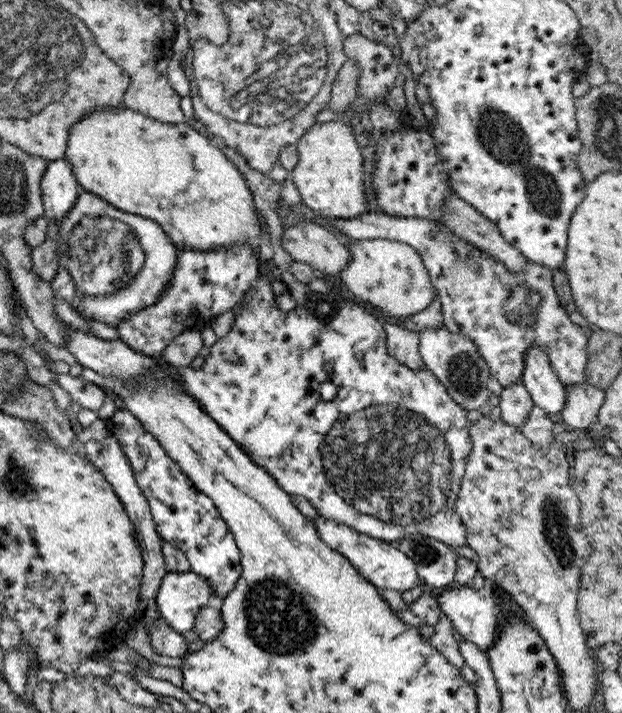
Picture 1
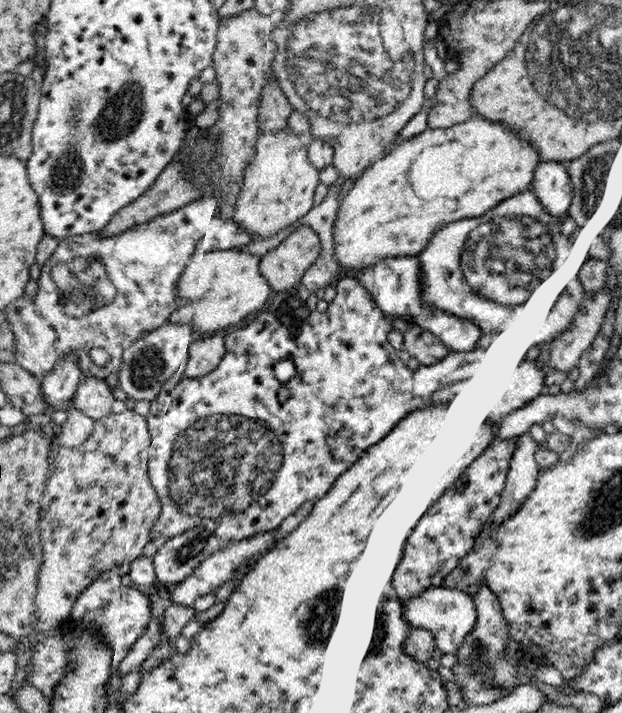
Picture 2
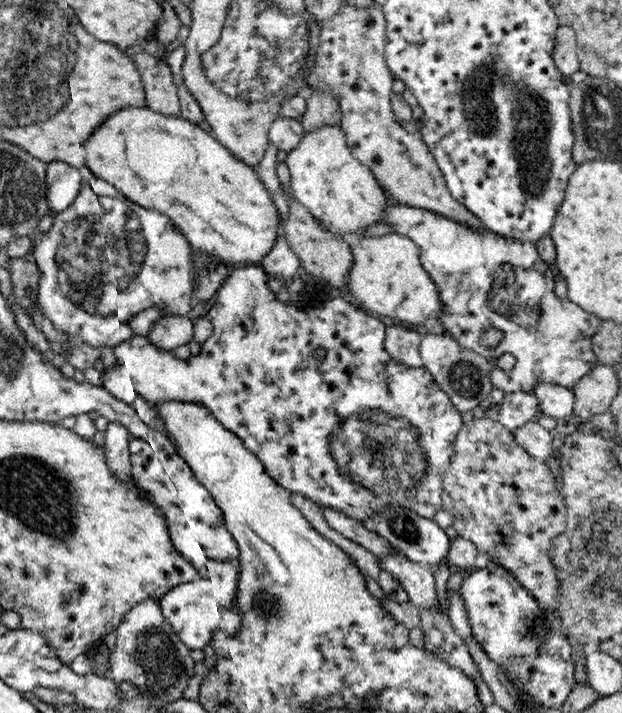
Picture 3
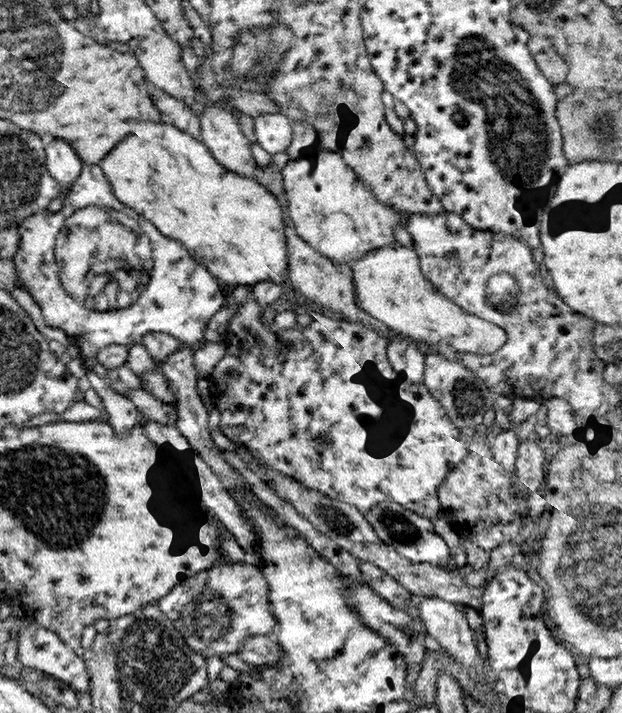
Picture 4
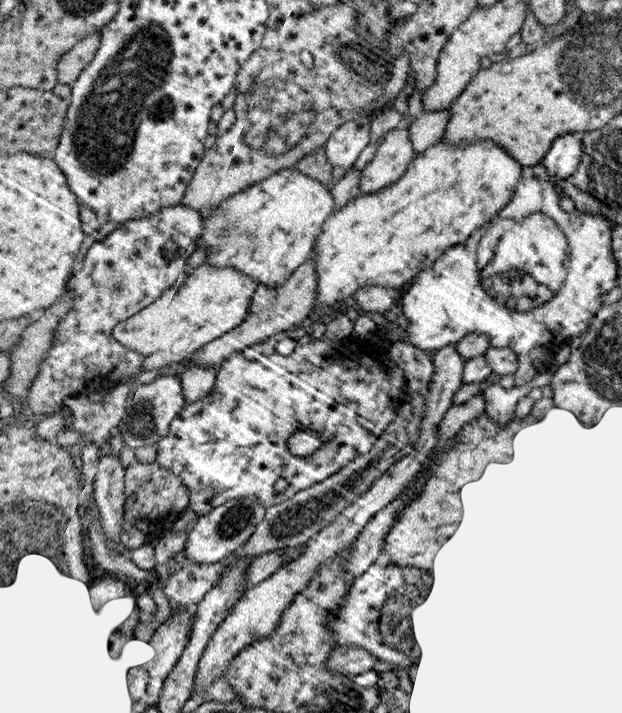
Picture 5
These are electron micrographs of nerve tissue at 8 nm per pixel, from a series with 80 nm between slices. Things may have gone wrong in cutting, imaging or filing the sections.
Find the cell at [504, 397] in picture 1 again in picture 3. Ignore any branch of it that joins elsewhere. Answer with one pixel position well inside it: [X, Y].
[516, 409]

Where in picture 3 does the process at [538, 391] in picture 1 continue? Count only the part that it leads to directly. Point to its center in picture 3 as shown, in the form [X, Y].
[556, 402]

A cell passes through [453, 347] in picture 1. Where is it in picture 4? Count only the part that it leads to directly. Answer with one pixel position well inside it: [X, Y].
[466, 399]

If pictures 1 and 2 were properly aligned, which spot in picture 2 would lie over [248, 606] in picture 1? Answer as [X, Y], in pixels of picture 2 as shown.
[386, 623]

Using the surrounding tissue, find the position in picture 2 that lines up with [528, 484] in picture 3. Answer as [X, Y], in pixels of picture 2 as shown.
[84, 481]

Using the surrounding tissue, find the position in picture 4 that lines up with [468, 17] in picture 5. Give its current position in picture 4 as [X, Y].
[143, 3]

